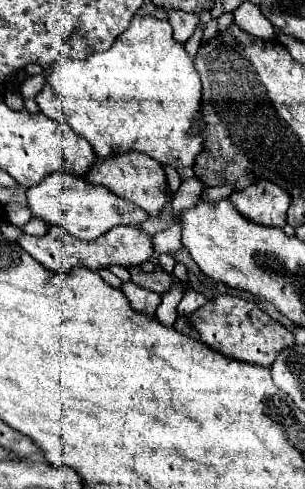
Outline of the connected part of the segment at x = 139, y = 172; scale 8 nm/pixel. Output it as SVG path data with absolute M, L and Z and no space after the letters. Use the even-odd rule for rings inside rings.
M125 151L125 153L111 155L107 159L97 159L93 163L93 167L87 171L85 179L89 183L107 187L109 191L113 191L119 197L133 201L135 205L145 209L149 215L157 215L163 209L163 205L167 203L167 195L165 195L167 177L163 173L163 167L155 159L151 159L149 155L143 155L139 151Z

